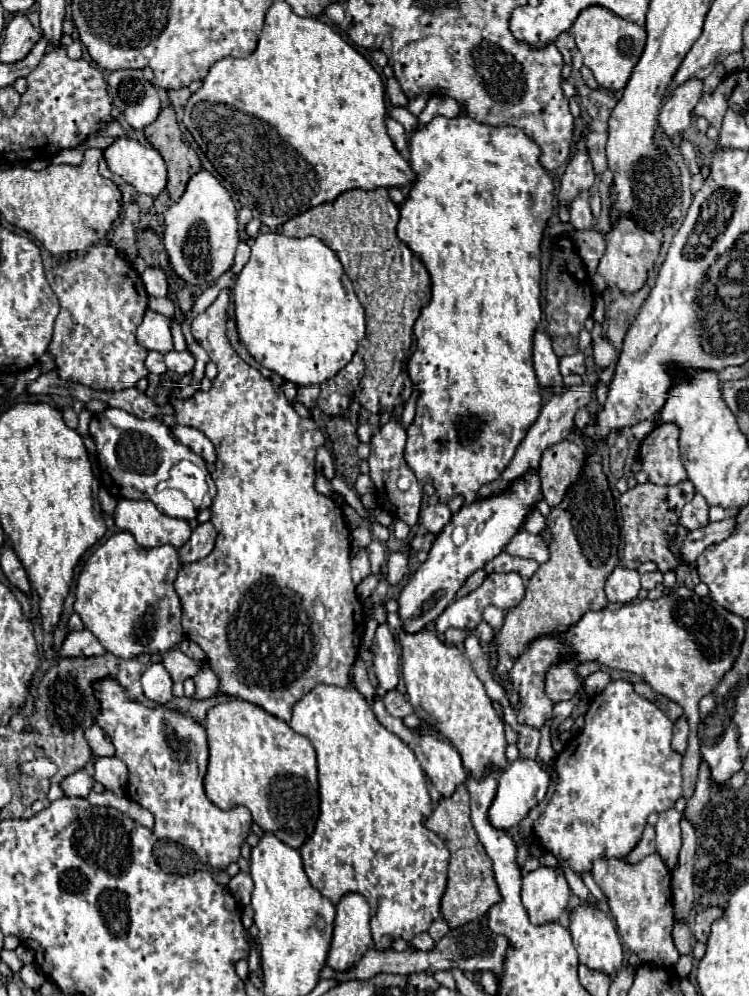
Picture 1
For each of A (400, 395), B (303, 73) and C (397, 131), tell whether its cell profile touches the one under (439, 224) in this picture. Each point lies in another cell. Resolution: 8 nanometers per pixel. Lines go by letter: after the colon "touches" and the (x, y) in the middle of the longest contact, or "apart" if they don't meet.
A: touches (425, 305)
B: touches (413, 174)
C: touches (407, 147)

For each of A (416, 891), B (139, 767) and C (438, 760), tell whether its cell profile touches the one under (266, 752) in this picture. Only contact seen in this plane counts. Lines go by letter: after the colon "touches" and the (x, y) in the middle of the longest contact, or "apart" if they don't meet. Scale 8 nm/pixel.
A: touches (317, 780)
B: touches (204, 788)
C: apart

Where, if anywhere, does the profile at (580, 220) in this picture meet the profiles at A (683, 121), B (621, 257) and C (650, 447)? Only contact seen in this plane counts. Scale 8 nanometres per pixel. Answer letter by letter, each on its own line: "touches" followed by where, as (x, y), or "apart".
A: apart
B: apart
C: apart

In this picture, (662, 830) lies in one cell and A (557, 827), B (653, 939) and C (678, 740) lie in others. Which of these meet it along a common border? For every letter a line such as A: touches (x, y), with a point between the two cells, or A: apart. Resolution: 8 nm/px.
A: touches (665, 810)
B: touches (663, 860)
C: apart

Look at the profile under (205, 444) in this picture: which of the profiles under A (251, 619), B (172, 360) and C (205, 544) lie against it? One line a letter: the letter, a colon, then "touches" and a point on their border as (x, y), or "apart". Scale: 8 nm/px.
A: touches (205, 436)
B: apart
C: apart

